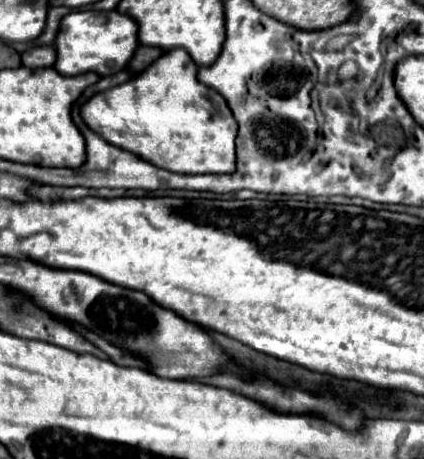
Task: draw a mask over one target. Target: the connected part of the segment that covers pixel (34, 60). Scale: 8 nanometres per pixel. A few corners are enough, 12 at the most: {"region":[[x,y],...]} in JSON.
{"region":[[33,47],[21,53],[23,67],[55,63],[55,49]]}

